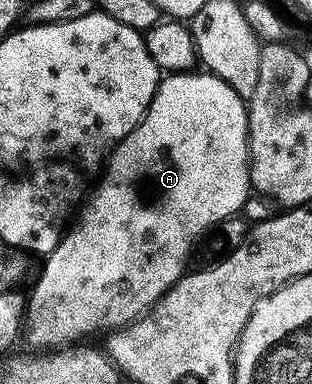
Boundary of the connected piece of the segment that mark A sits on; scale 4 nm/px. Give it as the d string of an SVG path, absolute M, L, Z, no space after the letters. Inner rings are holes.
M191 71L170 75L159 84L158 93L154 96L154 102L151 103L150 112L146 114L146 118L134 130L134 134L127 137L109 158L108 168L101 178L101 181L103 180L102 186L99 187L94 202L90 206L87 204L81 210L80 216L77 218L77 221L79 220L78 226L76 226L76 221L73 228L59 240L53 253L45 258L46 266L42 269L42 278L39 279L34 294L31 295L30 293L28 297L28 331L30 327L30 341L38 348L35 350L58 351L63 347L74 347L85 342L82 341L85 337L94 337L97 333L107 332L106 334L109 334L111 331L126 331L131 328L129 325L136 324L138 320L139 324L161 302L162 298L183 277L187 276L188 270L191 268L191 266L189 267L190 256L193 255L198 240L209 229L214 229L217 225L224 224L229 217L236 216L245 207L246 200L249 199L250 195L252 196L250 184L250 166L252 164L250 155L250 115L247 102L239 90L233 89L231 85L224 83L213 73L209 71L198 72Z

